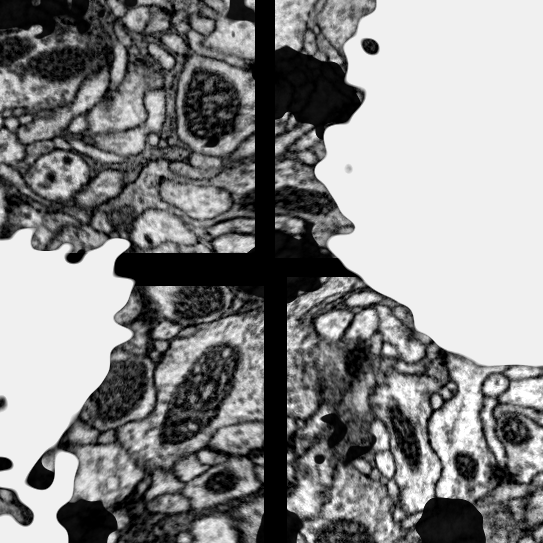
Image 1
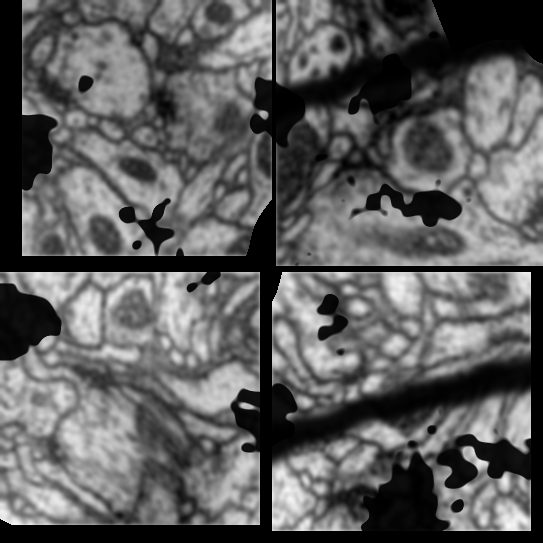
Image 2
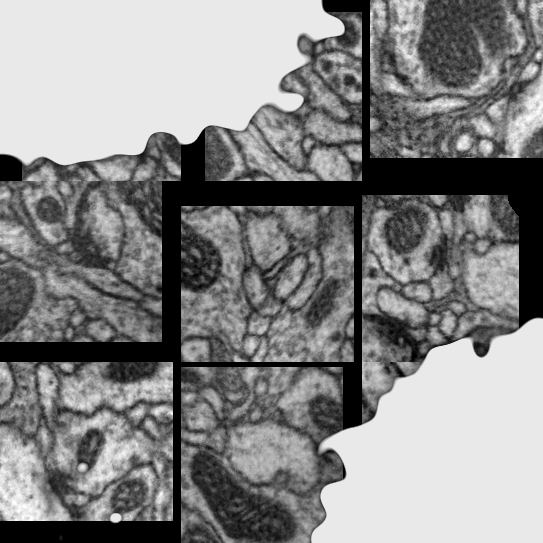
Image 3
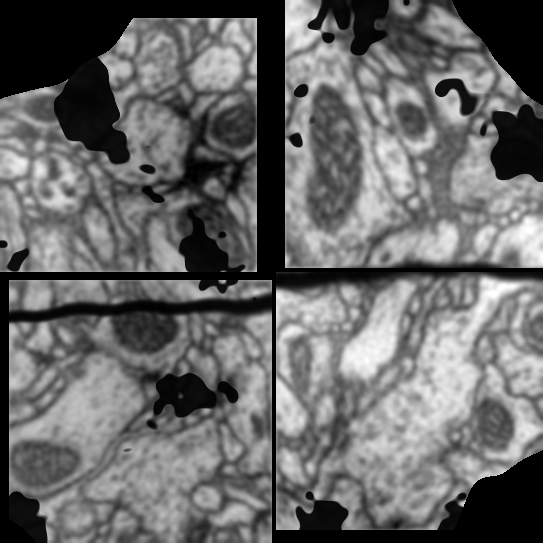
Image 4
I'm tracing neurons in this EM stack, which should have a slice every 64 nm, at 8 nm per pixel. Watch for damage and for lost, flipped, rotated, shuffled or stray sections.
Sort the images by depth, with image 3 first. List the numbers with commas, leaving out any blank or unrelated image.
3, 1, 4, 2

